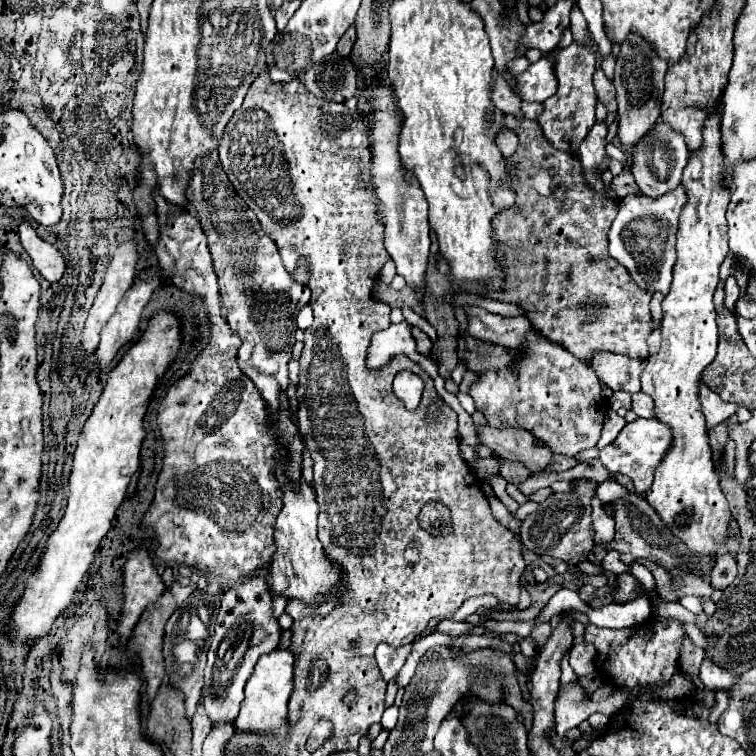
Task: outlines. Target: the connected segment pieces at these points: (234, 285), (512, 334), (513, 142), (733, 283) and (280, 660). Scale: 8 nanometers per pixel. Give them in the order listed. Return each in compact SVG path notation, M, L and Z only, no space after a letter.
M217 150L199 156L195 162L195 172L187 186L187 200L191 202L193 210L199 216L201 228L209 240L209 252L213 256L213 266L219 278L219 294L221 302L227 308L227 324L233 332L239 334L241 346L237 352L239 368L253 380L259 388L265 406L271 410L267 426L277 426L277 412L281 410L281 394L289 388L289 370L287 364L291 360L291 348L295 344L295 330L297 330L297 314L309 302L311 290L307 286L297 284L289 272L285 270L279 250L275 242L261 230L255 212L243 202L243 198L231 186L227 174L221 168Z
M479 306L469 308L469 328L467 334L485 342L501 344L505 348L521 348L525 334L533 330L525 316L505 318L499 314L491 314Z
M501 128L501 132L497 132L497 148L501 148L501 154L505 158L509 158L517 148L517 134L507 128Z
M729 276L727 278L727 282L725 282L725 306L729 308L729 310L733 310L735 308L735 302L737 302L737 298L739 298L739 284L737 284L737 280L733 278L733 276Z
M275 650L259 658L255 672L245 686L245 700L241 704L239 716L235 718L235 726L241 732L257 732L257 734L277 736L279 740L285 740L289 732L287 702L293 692L293 660L295 658L289 650Z

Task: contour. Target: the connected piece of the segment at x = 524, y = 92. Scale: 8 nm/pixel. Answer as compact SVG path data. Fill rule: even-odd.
M543 56L531 64L523 74L515 78L511 90L525 102L543 102L557 90L557 78L553 72L553 58Z

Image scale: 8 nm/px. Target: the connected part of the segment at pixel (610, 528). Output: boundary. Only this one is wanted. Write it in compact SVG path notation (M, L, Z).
M592 498L592 520L594 529L594 542L596 545L609 544L615 536L615 521L603 509L603 503L597 498Z

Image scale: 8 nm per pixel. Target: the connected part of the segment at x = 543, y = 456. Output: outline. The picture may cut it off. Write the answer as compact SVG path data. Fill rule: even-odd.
M483 426L477 432L485 446L489 446L493 452L507 460L521 462L529 472L543 472L553 464L551 450L539 446L539 442L533 436L529 436L527 430L497 430L491 426Z

